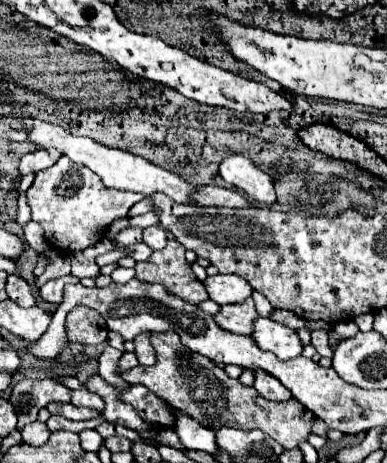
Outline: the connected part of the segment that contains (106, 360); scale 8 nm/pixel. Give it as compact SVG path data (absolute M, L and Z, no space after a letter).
M105 347L105 351L101 353L101 357L99 357L99 375L107 381L107 383L111 383L111 385L115 385L115 387L119 387L119 389L125 389L125 387L129 387L129 383L125 383L117 373L115 373L115 369L117 369L117 361L119 361L119 357L121 357L123 353L119 351L119 349L113 349L113 347Z

